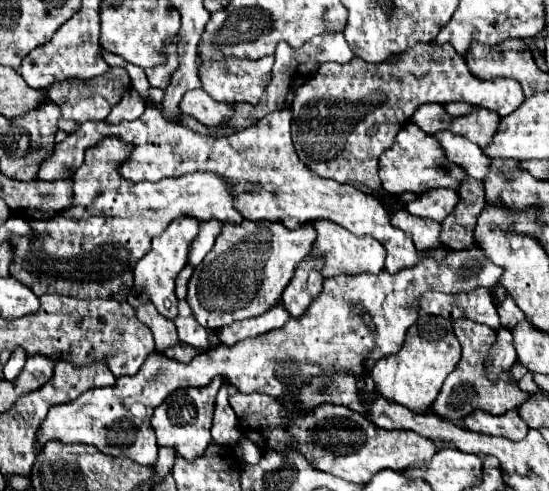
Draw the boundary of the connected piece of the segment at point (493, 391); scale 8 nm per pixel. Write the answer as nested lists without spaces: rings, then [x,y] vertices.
[[[460,319],[460,321],[454,321],[454,333],[462,345],[460,363],[448,375],[448,379],[442,385],[440,395],[432,403],[432,409],[428,409],[426,413],[438,415],[446,421],[460,421],[478,409],[492,413],[492,415],[504,415],[506,411],[520,407],[528,395],[524,391],[520,391],[516,383],[510,383],[508,373],[502,373],[498,383],[490,383],[484,375],[484,357],[488,357],[488,351],[492,347],[492,343],[496,341],[496,331],[490,329],[488,325],[480,325],[480,323],[472,323],[468,319]]]

